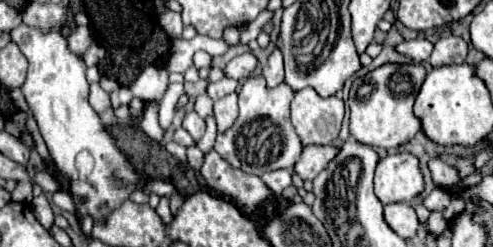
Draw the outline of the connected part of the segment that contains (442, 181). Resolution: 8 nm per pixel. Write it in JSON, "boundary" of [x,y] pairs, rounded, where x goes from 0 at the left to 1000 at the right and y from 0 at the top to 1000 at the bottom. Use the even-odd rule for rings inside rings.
{"boundary":[[[878,640],[870,656],[870,688],[874,688],[874,713],[878,713],[878,737],[890,753],[890,761],[907,761],[915,745],[923,745],[931,729],[931,704],[923,680],[907,672],[895,640]]]}

